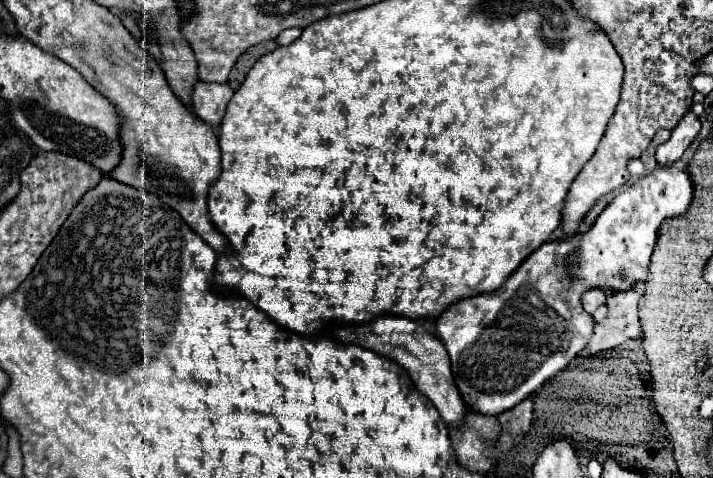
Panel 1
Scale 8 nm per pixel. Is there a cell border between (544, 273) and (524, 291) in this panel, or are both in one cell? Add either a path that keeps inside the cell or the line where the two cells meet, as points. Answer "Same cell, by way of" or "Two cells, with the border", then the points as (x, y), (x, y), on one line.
Same cell, by way of (532, 279)

